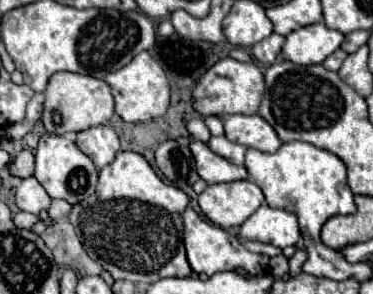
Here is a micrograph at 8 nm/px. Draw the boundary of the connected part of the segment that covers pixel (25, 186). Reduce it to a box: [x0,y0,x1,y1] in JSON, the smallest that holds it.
[16,178,50,214]

